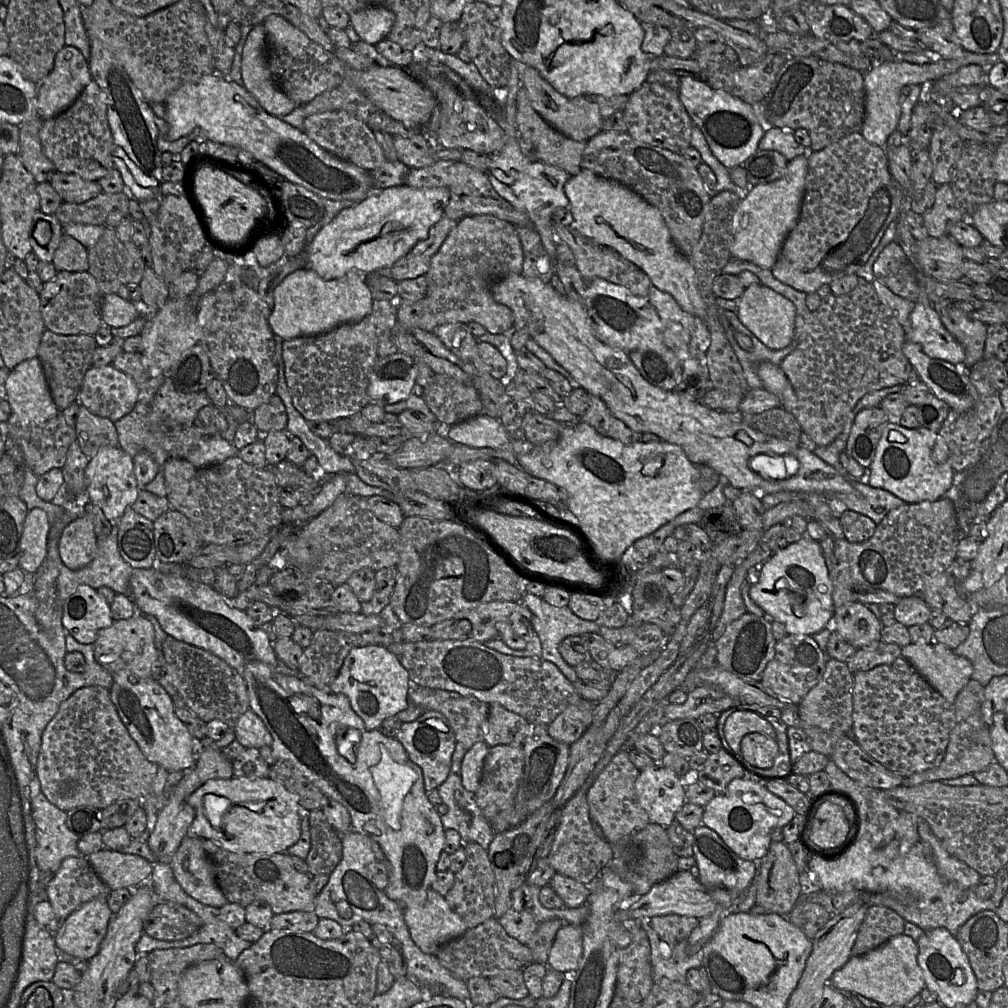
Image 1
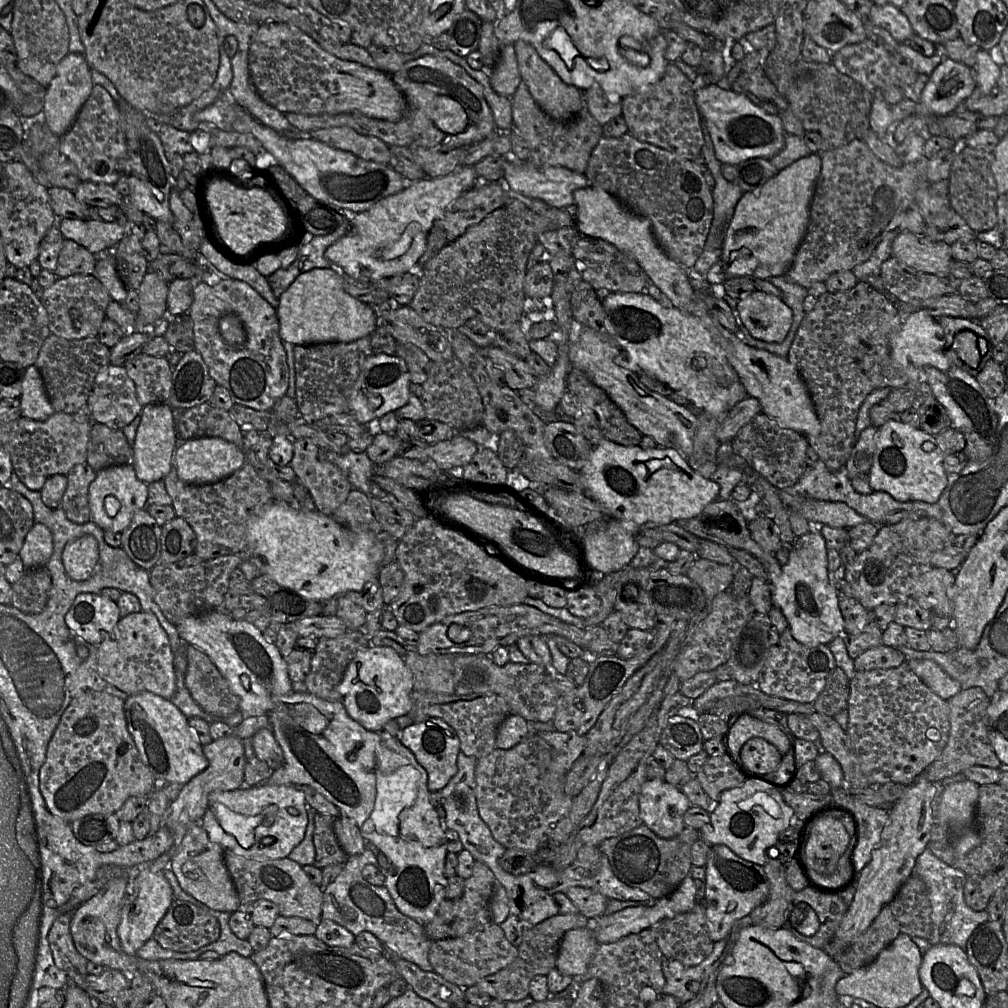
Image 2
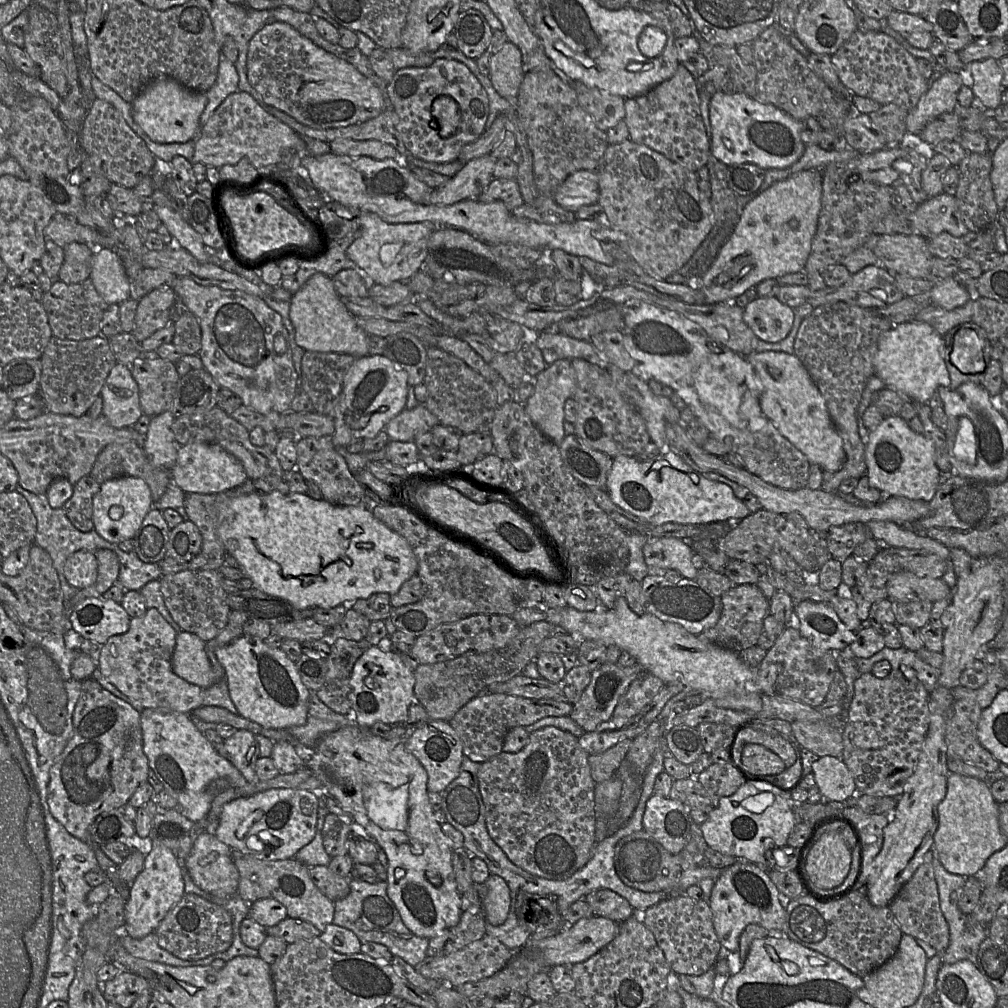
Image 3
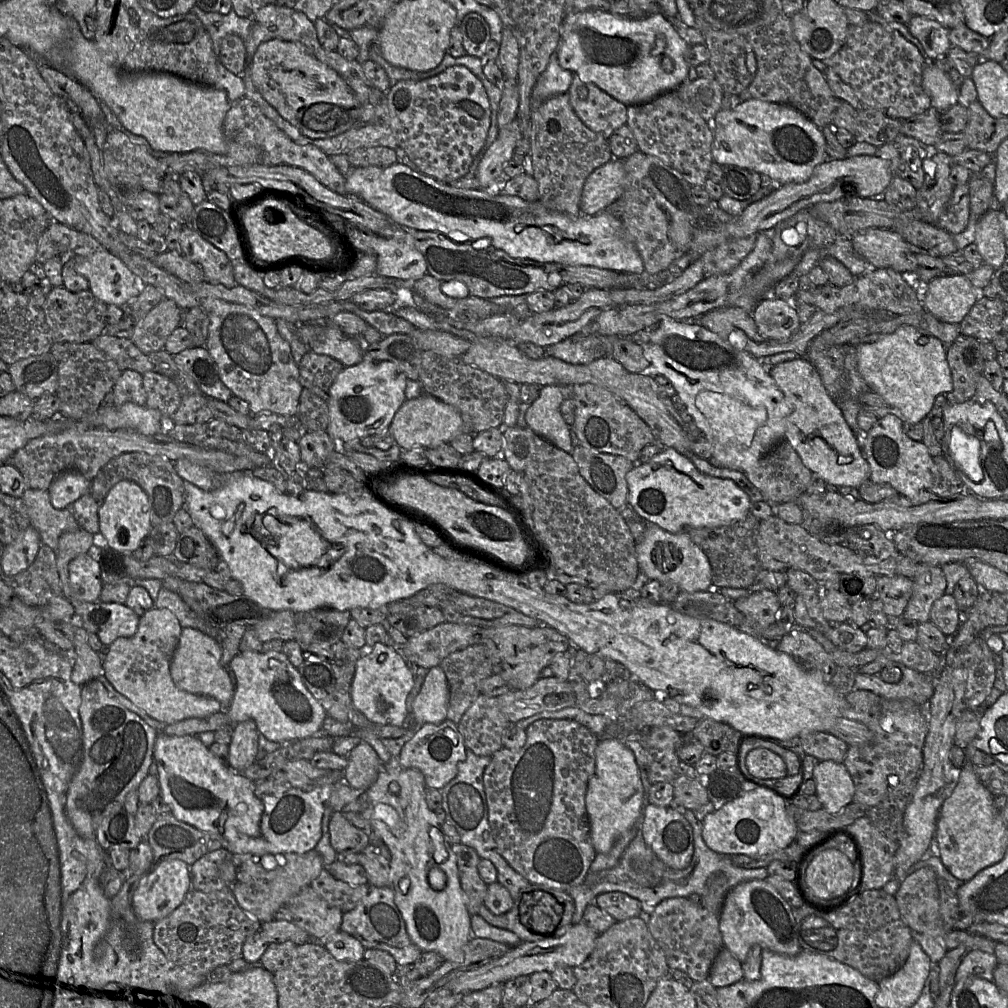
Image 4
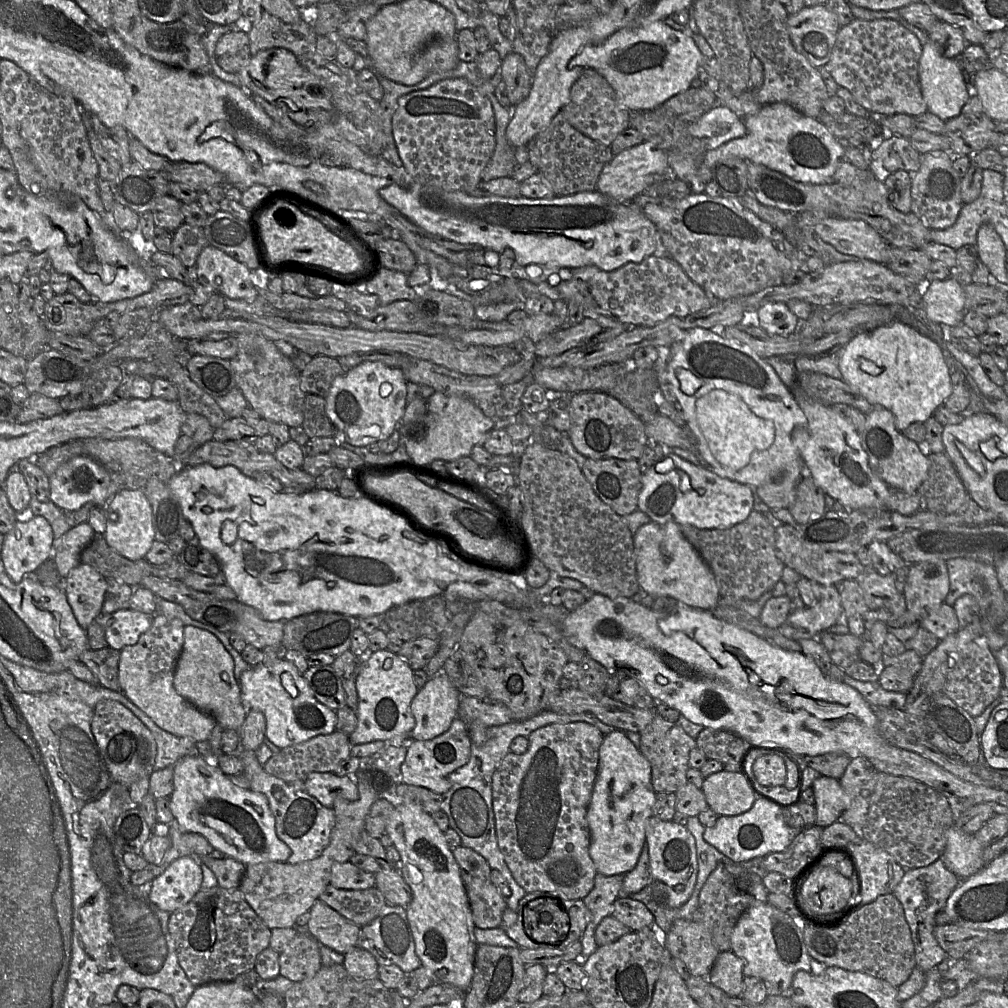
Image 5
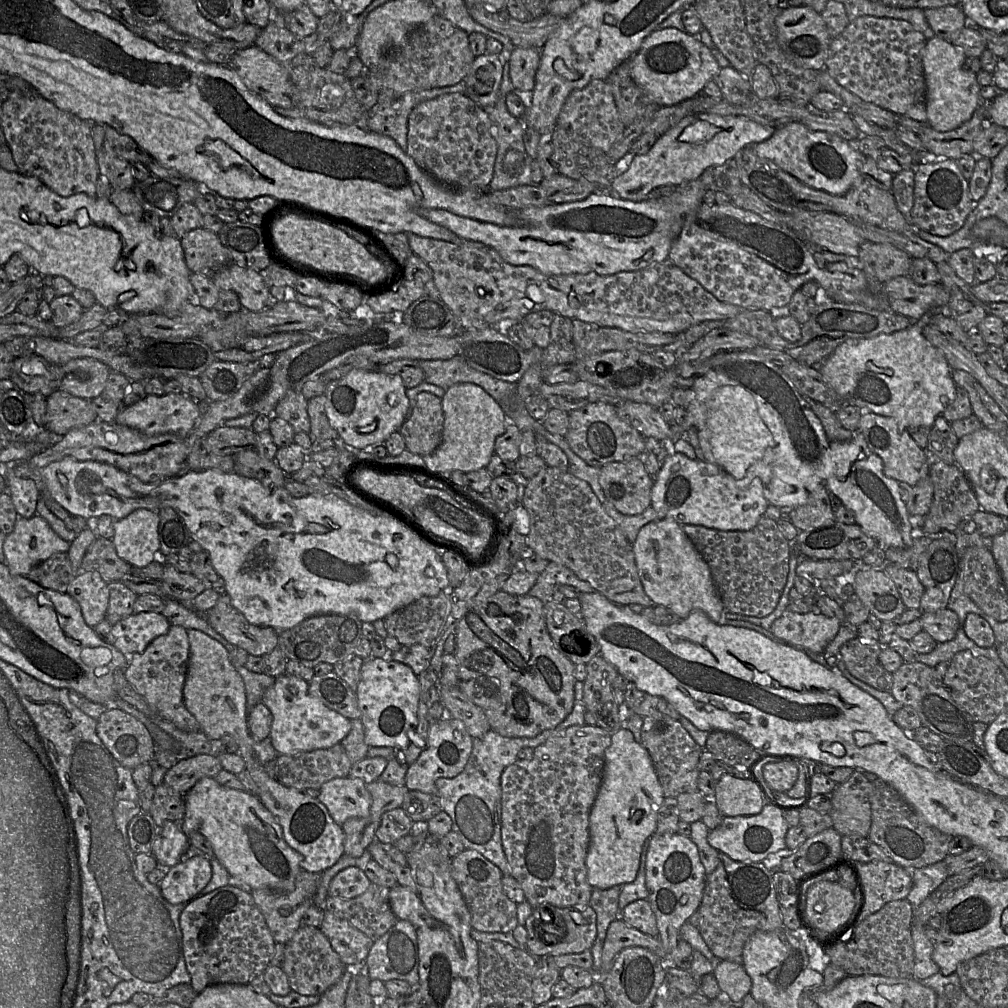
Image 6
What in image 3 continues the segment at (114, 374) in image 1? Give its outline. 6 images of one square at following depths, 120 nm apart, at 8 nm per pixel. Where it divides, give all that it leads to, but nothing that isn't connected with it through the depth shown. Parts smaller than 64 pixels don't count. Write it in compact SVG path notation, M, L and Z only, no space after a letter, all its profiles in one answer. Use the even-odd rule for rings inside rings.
M116 363L102 389L102 416L118 429L131 428L142 417L139 388L129 367Z

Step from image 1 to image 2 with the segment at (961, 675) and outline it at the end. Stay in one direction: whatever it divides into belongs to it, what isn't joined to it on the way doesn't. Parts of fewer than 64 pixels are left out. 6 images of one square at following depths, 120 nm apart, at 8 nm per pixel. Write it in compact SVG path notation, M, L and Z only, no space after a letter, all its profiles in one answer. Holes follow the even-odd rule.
M911 659L907 663L921 681L943 700L949 700L962 691L960 683L933 660Z

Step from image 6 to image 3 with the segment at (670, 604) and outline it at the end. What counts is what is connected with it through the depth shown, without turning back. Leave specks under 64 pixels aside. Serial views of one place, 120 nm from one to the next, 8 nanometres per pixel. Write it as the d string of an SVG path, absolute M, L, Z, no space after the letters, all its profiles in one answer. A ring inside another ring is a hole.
M675 537L649 538L643 554L649 567L674 569L683 578L697 579L700 566L696 563L692 546L685 540Z

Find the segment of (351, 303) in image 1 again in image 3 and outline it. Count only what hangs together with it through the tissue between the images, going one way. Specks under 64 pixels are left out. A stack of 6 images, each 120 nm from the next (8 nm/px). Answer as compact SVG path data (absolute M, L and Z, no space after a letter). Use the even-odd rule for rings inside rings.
M316 273L295 292L290 300L289 316L295 331L295 342L305 351L333 352L353 355L356 358L368 355L369 335L359 326L357 318L346 308L343 299L334 289L332 277Z

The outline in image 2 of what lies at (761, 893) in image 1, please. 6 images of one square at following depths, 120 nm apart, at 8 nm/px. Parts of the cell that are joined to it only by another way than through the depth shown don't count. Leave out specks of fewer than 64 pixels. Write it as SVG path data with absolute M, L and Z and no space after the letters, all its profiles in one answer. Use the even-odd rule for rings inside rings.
M770 857L763 868L769 881L769 895L751 912L752 924L780 928L784 925L795 891L788 885L784 864L779 859Z

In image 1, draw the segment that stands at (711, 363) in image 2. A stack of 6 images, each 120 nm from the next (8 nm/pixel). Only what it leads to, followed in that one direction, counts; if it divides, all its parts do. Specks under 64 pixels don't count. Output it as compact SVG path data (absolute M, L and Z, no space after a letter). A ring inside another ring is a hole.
M594 278L587 281L584 305L591 317L596 337L614 348L626 353L635 350L662 351L673 350L683 362L691 357L689 354L690 333L674 322L663 322L647 297L633 295L627 288L604 280Z

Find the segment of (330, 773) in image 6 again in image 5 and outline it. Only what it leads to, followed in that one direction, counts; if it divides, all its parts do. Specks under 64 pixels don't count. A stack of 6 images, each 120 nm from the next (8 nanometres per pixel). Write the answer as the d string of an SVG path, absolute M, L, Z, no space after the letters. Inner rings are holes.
M335 730L331 734L319 735L308 741L280 749L278 753L270 757L263 768L268 774L288 784L296 781L305 782L311 773L336 773L340 766L351 757L351 747L349 737Z

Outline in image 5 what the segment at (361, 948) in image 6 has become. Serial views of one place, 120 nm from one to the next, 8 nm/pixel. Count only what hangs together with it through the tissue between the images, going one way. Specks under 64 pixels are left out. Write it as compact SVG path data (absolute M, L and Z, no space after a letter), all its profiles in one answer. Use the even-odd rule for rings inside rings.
M320 898L314 902L309 913L306 930L320 944L343 955L358 945L361 927L329 907Z

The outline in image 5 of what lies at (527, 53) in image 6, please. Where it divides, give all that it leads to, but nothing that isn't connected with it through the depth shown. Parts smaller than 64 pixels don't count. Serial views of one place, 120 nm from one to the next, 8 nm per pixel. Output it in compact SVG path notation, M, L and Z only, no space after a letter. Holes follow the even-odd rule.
M510 52L502 61L501 75L508 98L514 108L529 94L534 73L528 70L520 54Z

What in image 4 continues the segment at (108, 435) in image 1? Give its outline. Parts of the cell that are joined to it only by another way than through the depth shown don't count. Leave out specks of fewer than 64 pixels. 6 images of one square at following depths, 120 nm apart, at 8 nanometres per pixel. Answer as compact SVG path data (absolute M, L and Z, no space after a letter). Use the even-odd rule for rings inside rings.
M130 452L111 459L91 480L90 493L96 500L103 502L110 489L123 480L135 482L147 494L152 526L172 522L175 514L184 507L184 481L177 474L173 462L161 456Z

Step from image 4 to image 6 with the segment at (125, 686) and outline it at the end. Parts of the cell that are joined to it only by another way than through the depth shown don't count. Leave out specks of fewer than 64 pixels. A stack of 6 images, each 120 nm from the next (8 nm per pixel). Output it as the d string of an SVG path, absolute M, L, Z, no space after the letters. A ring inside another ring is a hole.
M171 625L168 632L156 637L141 652L128 657L123 669L126 680L147 701L153 713L186 732L199 732L199 724L184 705L183 687L186 680L190 646L187 630Z

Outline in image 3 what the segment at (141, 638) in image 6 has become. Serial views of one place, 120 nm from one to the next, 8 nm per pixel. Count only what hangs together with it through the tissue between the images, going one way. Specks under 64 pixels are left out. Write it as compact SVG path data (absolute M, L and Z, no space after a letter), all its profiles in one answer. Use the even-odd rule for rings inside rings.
M103 597L87 598L68 612L68 629L104 645L111 636L127 632L130 619L121 603Z

